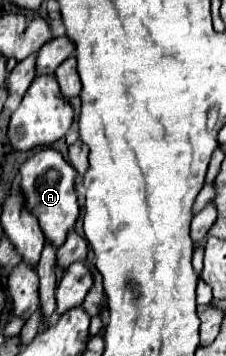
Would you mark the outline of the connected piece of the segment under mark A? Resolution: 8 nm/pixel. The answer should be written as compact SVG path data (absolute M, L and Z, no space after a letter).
M43 148L41 152L27 158L21 166L21 190L25 194L25 206L39 218L45 236L57 248L65 242L69 230L75 226L79 218L75 178L77 178L75 168L63 158L61 152L53 148Z

